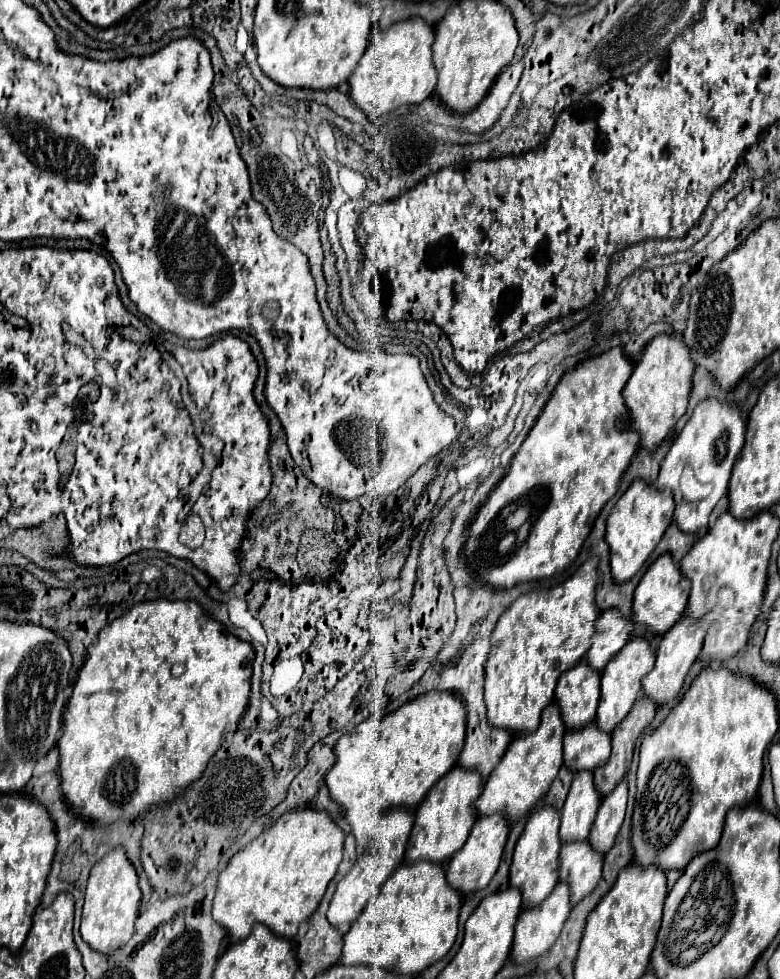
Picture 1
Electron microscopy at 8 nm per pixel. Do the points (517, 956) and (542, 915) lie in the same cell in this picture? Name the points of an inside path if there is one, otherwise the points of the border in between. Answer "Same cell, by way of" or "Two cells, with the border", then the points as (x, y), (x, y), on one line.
Same cell, by way of (518, 954), (533, 941)

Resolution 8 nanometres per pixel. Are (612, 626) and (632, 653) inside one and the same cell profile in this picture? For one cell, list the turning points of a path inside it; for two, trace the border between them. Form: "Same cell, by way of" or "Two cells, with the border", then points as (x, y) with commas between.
Two cells, with the border (601, 672), (609, 665), (609, 662), (620, 652), (620, 649), (623, 649), (624, 645), (627, 645), (627, 642), (632, 638)

